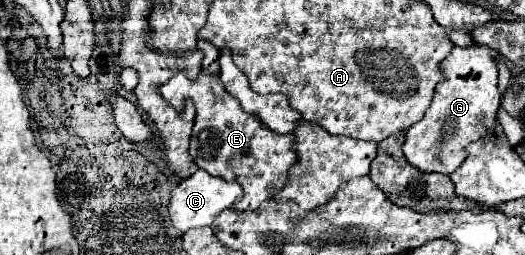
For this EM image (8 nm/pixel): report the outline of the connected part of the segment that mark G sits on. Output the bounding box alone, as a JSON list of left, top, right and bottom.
[404,46,500,174]

